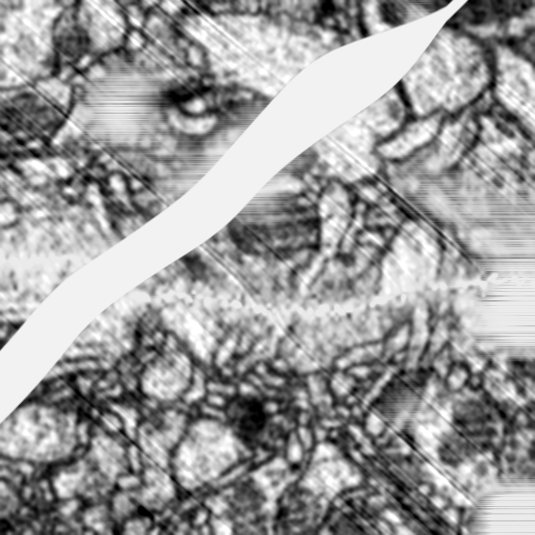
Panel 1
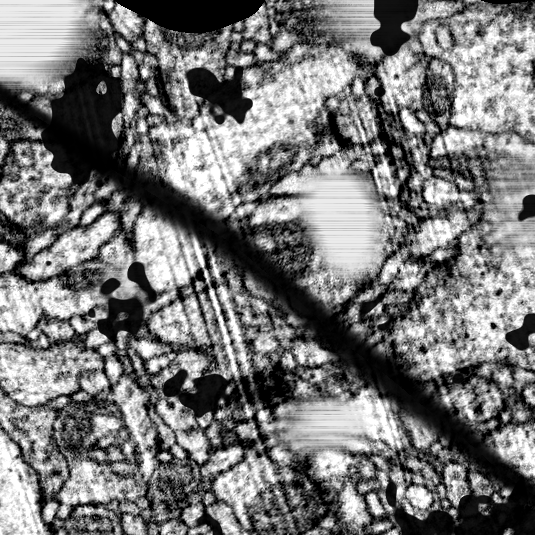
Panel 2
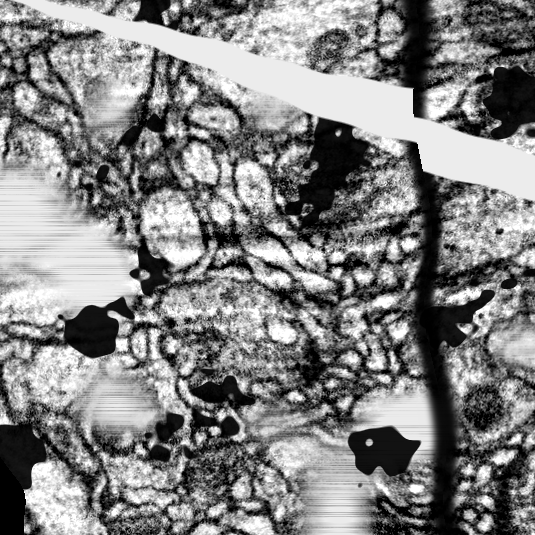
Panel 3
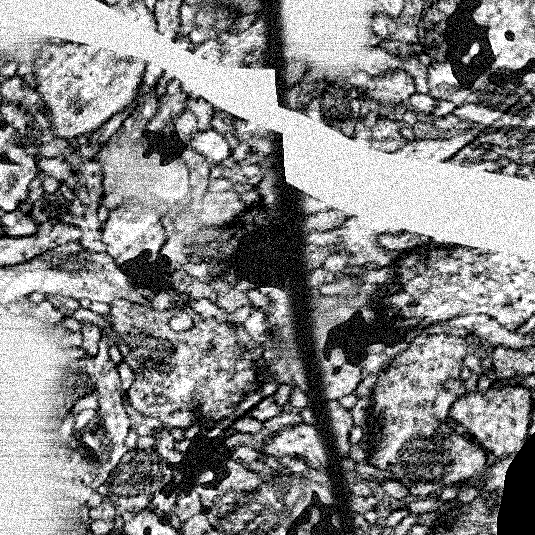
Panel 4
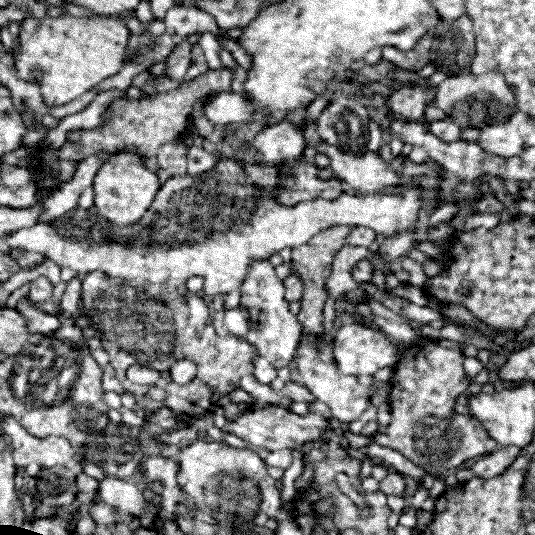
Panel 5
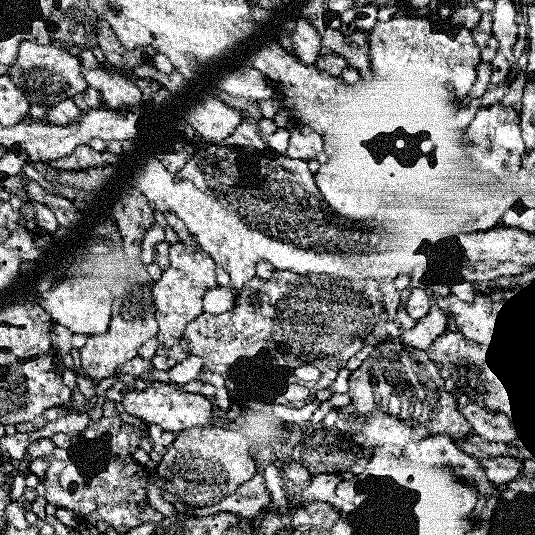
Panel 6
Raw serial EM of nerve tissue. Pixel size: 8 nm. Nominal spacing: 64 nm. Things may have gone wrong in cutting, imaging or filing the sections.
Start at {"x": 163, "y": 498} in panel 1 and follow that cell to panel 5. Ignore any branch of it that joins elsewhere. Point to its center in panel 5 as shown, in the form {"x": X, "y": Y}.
{"x": 346, "y": 398}

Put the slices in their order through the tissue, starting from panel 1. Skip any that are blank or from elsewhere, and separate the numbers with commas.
1, 2, 3, 4, 5, 6

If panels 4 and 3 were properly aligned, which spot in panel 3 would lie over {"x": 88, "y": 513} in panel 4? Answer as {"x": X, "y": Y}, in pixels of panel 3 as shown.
{"x": 168, "y": 517}

